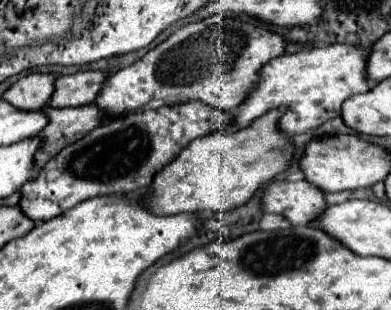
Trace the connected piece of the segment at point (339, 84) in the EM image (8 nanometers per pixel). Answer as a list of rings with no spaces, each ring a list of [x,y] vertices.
[[[335,43],[271,59],[261,67],[259,81],[253,85],[253,91],[249,91],[249,95],[233,113],[233,127],[243,129],[257,117],[279,107],[287,109],[279,119],[281,133],[295,135],[319,127],[321,123],[341,115],[341,103],[345,99],[371,89],[373,83],[369,83],[365,77],[367,55],[369,49]]]

